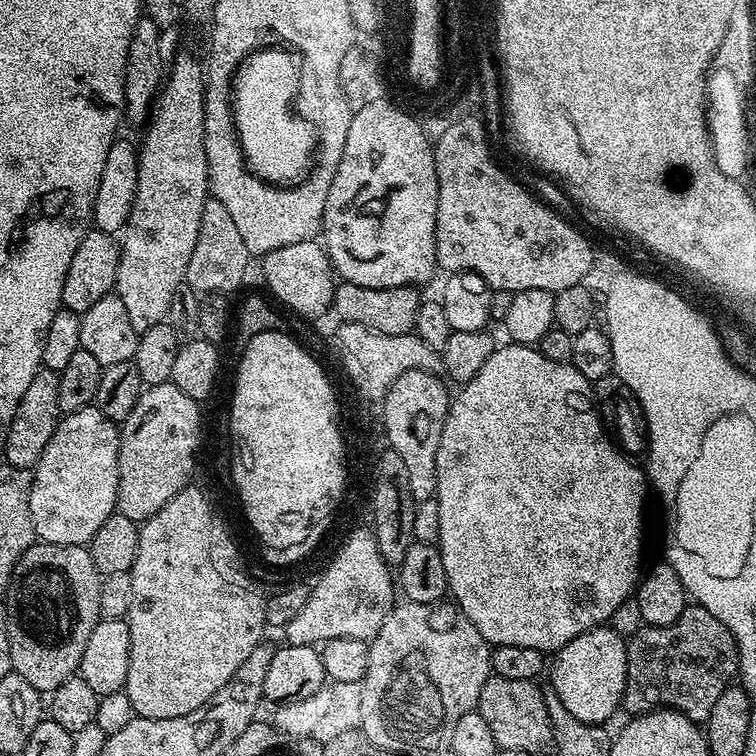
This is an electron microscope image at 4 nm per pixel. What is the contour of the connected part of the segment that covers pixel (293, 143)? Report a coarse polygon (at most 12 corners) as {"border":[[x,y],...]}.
{"border":[[260,48],[234,77],[233,120],[251,174],[309,169],[315,133],[295,109],[300,73]]}

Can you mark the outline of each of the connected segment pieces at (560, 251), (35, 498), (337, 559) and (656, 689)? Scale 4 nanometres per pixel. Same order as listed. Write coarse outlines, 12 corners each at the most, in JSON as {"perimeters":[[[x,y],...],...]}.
{"perimeters":[[[453,119],[436,262],[493,290],[583,284],[594,247]],[[94,406],[46,442],[30,490],[45,544],[117,511],[120,428]],[[352,532],[311,585],[288,644],[371,641],[393,576]],[[710,610],[627,641],[632,716],[707,722],[740,655]]]}

